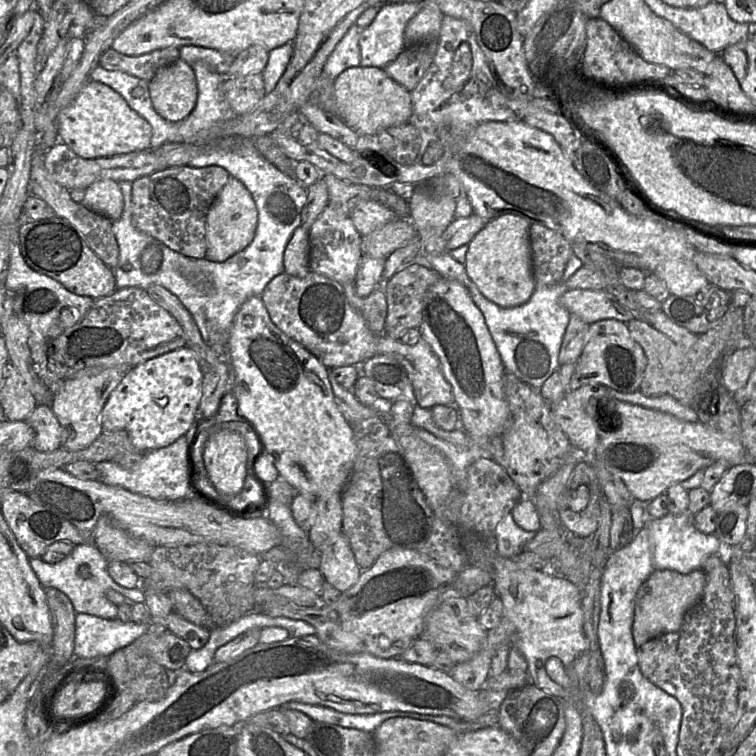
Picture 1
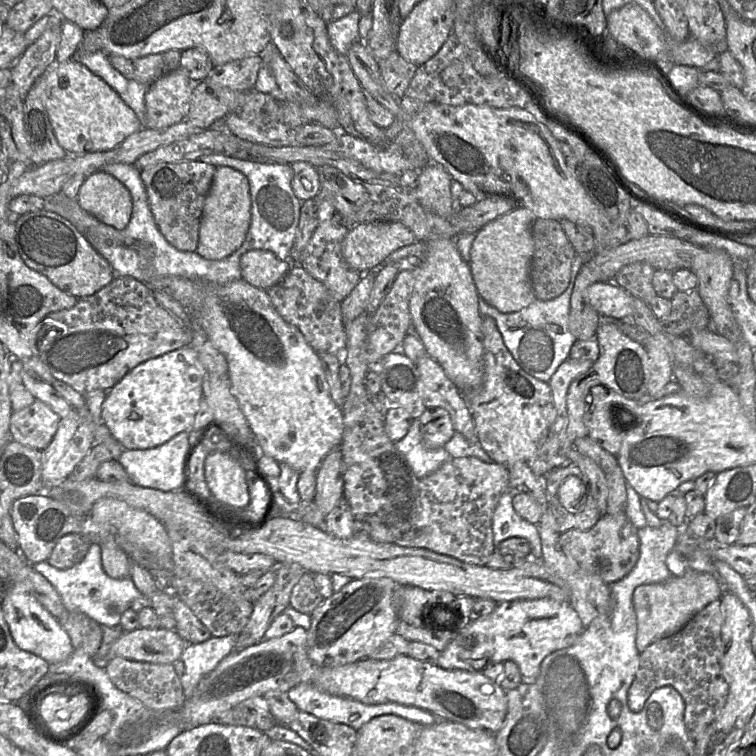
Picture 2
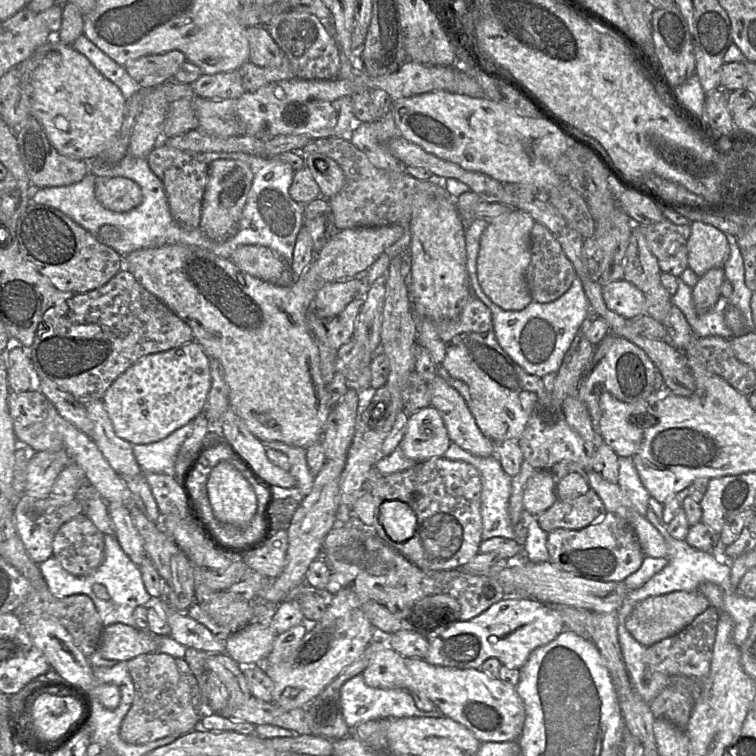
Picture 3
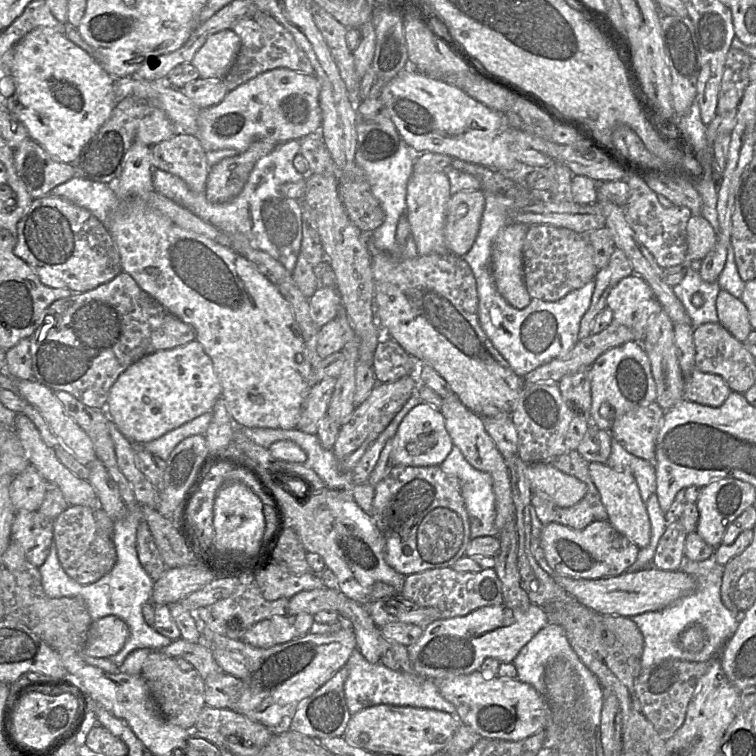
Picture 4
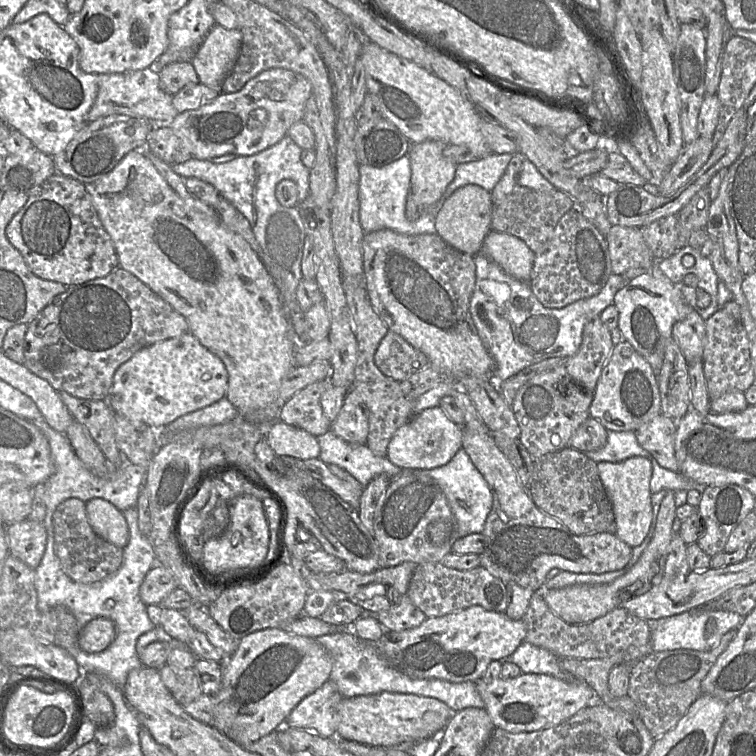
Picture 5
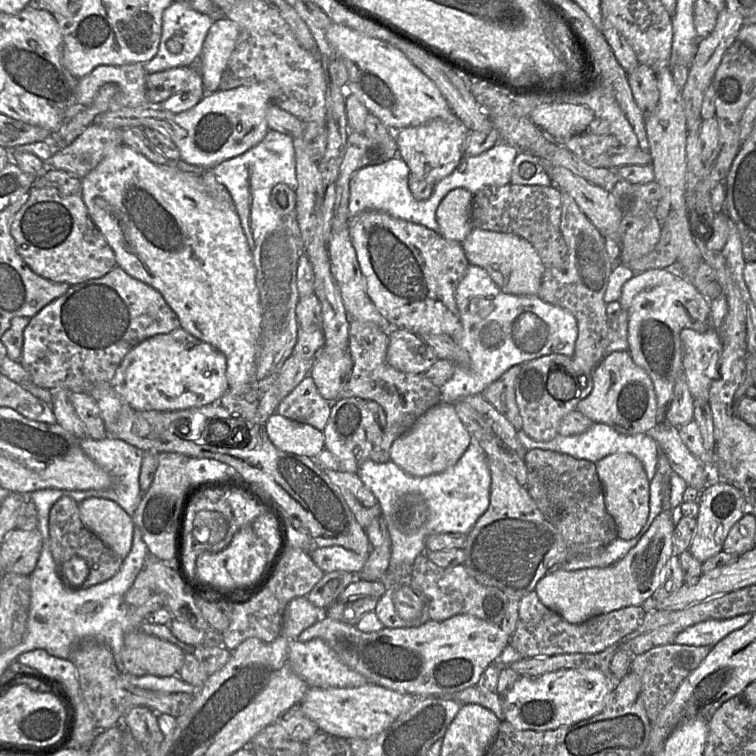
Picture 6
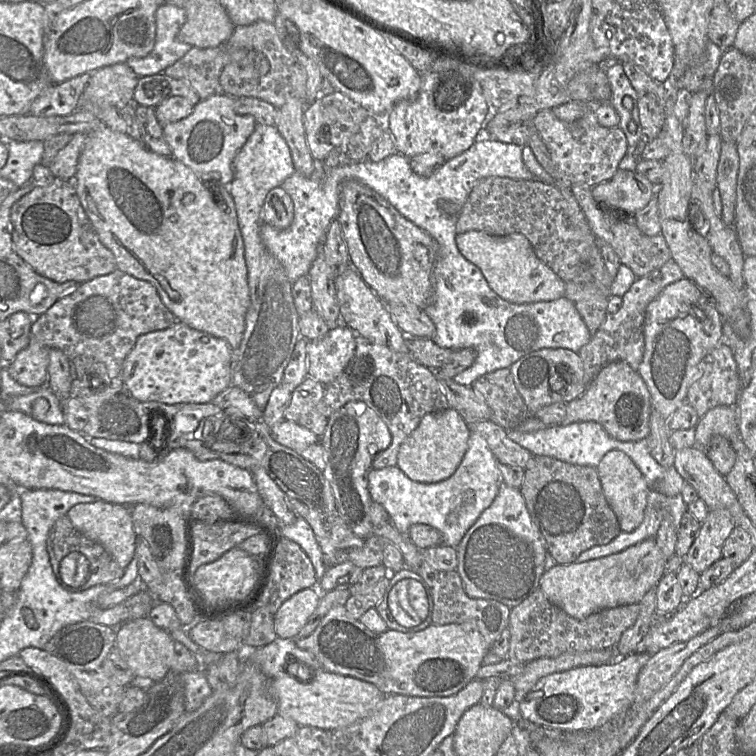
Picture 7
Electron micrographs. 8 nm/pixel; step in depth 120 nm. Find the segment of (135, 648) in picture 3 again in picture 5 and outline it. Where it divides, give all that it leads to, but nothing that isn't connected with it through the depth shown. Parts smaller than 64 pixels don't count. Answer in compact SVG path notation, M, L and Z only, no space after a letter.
M107 618L90 621L80 632L78 646L85 652L97 653L105 650L114 641L114 623Z

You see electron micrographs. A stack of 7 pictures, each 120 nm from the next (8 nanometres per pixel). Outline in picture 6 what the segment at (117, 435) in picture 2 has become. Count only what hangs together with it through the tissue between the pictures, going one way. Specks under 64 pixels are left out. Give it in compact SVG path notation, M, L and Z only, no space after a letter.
M179 327L168 334L152 336L131 349L110 383L119 397L136 411L200 408L218 400L229 390L227 359L221 351Z

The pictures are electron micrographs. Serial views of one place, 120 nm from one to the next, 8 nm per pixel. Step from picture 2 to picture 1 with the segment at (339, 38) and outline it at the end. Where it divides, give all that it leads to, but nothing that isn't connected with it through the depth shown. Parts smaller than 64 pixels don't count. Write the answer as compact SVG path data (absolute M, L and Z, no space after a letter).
M356 23L349 28L329 55L322 70L322 75L335 79L344 71L360 66L359 37L361 30Z

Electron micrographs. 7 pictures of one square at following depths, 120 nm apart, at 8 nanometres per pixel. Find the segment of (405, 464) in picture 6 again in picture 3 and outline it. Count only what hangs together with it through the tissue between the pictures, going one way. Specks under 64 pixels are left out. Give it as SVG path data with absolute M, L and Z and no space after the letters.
M430 405L409 414L407 430L398 446L405 456L417 462L443 457L451 441L440 412Z

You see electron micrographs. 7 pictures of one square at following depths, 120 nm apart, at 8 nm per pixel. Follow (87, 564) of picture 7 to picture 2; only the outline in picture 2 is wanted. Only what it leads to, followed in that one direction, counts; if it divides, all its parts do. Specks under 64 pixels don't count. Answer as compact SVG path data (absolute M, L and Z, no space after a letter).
M66 534L56 542L46 561L55 568L69 569L83 560L90 545L90 540L83 535Z

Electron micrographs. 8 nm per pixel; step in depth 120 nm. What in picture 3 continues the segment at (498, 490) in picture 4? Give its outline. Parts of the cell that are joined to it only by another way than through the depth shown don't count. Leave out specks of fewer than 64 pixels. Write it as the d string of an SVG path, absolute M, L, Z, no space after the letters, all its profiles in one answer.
M437 375L428 383L430 402L441 414L451 442L479 456L495 455L495 444L481 432L464 398Z

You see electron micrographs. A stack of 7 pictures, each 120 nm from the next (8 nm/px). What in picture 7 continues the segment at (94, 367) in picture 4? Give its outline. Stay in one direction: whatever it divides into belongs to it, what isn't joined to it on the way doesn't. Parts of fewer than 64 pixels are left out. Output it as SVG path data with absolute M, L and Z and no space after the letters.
M116 269L107 275L76 285L72 291L59 298L43 314L34 317L28 346L18 352L11 362L6 363L5 368L9 375L21 385L29 387L46 386L49 351L52 348L57 348L63 351L69 360L79 356L91 357L105 365L110 378L118 377L125 358L133 349L139 336L153 331L165 330L175 324L176 321L175 316L163 304L157 290L151 283L134 278Z

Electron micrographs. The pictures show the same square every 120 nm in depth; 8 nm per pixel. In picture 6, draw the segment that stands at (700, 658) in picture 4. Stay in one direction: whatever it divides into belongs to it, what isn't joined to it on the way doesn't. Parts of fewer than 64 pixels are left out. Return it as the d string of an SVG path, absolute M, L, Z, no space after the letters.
M746 613L729 619L697 623L679 633L674 639L674 644L714 647L732 632L743 628L751 620L752 615L753 613Z

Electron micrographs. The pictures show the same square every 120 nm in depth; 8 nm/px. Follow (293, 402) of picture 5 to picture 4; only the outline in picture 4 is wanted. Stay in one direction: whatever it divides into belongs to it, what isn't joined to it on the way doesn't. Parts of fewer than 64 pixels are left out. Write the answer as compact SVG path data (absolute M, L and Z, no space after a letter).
M324 378L314 384L303 403L297 429L307 434L316 434L318 423L329 408L336 378Z

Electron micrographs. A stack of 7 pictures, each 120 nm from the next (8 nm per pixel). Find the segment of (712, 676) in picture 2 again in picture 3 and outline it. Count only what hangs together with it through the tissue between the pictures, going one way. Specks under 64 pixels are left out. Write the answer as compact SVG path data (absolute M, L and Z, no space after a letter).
M710 605L678 633L648 646L642 657L645 666L644 679L659 672L669 677L683 675L703 682L710 672L719 616L720 611Z

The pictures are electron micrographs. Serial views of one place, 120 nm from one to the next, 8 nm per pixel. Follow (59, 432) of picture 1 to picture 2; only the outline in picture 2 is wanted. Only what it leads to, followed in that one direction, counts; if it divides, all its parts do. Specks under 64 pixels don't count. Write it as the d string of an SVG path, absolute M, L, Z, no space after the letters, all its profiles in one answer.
M35 400L29 406L12 411L9 423L13 441L42 451L53 439L60 417L47 404Z

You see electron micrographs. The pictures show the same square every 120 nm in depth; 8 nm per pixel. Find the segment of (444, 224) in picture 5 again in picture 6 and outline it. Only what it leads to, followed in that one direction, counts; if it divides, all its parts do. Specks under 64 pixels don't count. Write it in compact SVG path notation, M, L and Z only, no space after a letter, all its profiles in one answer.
M456 188L440 202L436 219L442 237L461 243L474 228L470 219L474 195L465 188Z

